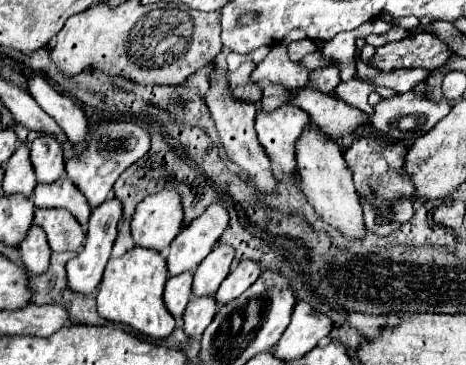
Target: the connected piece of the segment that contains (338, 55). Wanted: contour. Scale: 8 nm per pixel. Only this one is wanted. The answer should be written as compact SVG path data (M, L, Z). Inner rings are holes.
M383 20L367 22L367 24L363 24L363 26L359 26L355 30L337 34L329 42L325 42L321 54L323 54L325 60L329 60L333 66L339 68L341 80L351 80L353 74L355 74L355 58L353 58L353 52L355 52L357 38L365 38L367 34L383 34L389 28L393 28L393 24L387 24Z

